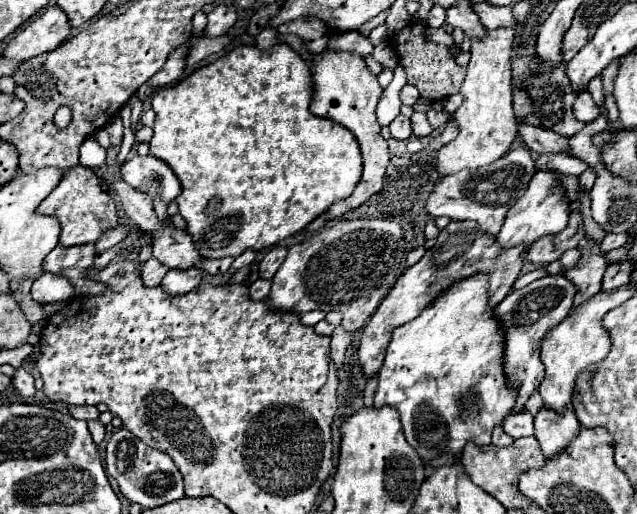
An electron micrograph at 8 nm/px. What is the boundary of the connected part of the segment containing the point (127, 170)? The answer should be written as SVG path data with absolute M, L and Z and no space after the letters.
M135 155L121 167L121 175L131 187L147 191L151 197L161 197L165 203L173 201L181 193L181 183L177 175L165 161L153 155Z

